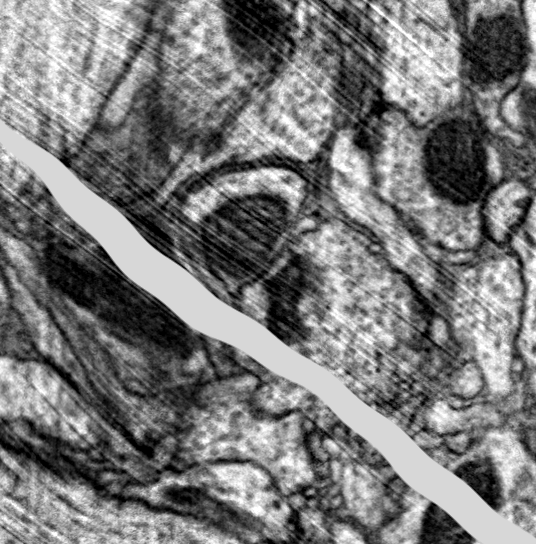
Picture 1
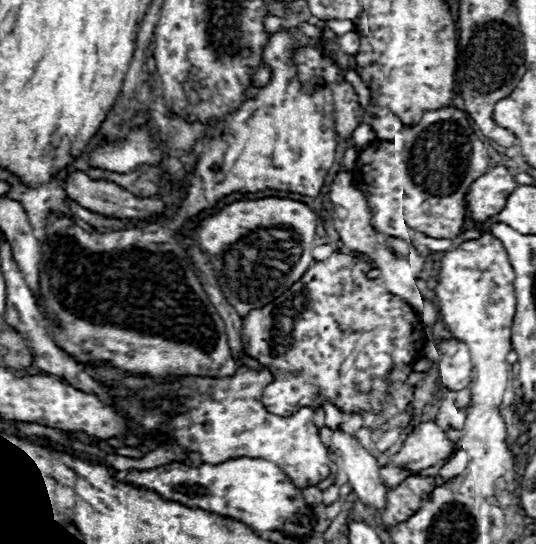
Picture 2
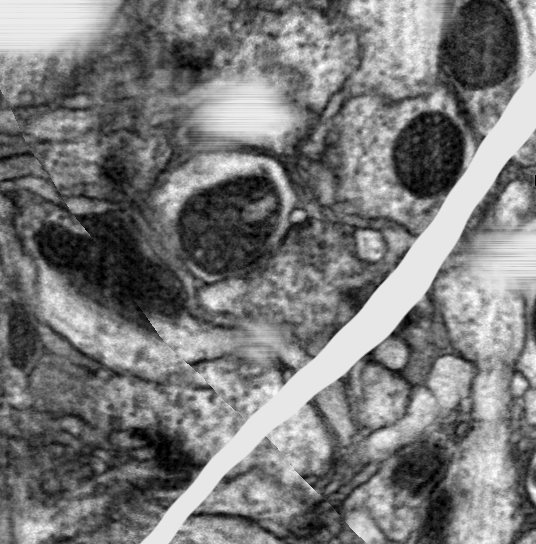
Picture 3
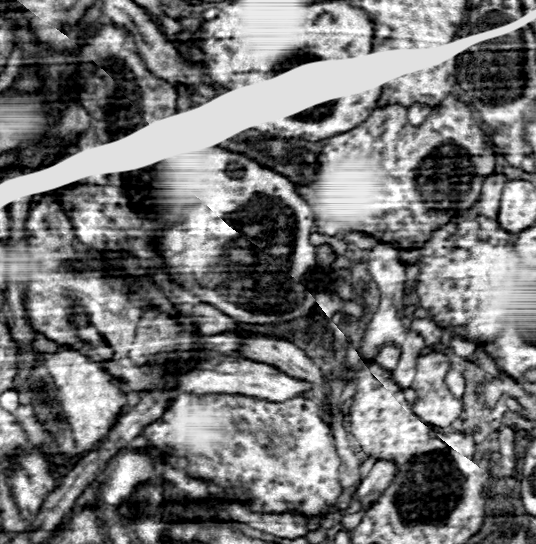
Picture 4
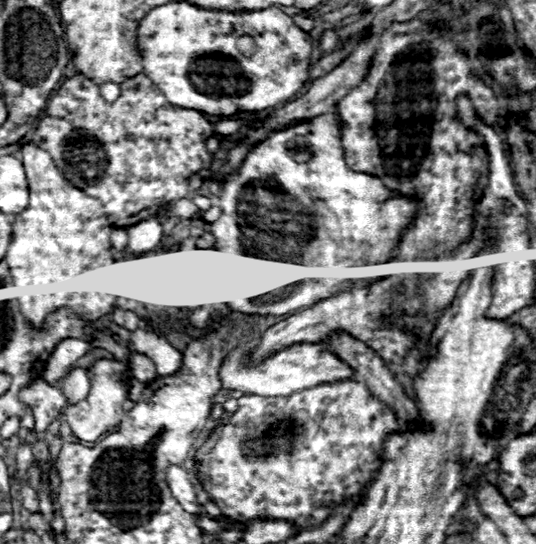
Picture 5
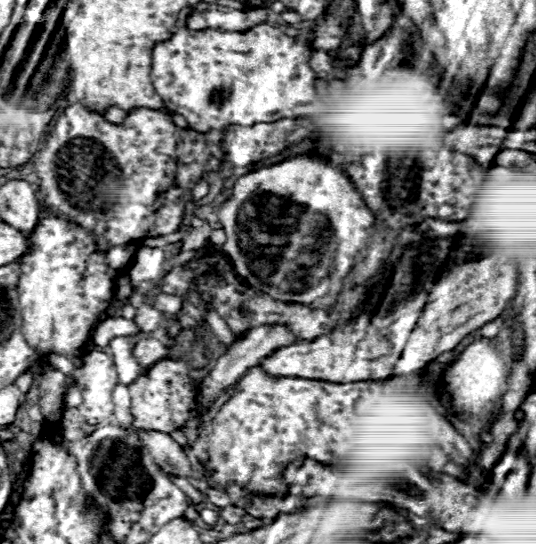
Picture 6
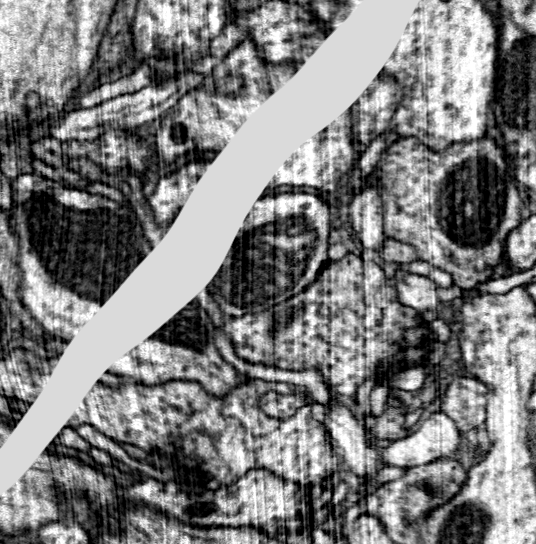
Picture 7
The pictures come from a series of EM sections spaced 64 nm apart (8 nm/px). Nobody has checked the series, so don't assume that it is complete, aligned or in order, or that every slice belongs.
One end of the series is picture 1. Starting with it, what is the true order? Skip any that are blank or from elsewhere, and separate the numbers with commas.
1, 2, 7, 3, 6, 4, 5

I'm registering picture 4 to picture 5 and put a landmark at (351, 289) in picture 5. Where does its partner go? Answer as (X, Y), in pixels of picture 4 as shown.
(198, 303)

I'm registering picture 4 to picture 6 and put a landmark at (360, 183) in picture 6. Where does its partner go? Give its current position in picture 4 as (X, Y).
(191, 208)

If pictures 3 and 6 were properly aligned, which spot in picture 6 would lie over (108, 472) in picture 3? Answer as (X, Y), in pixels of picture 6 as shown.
(427, 468)

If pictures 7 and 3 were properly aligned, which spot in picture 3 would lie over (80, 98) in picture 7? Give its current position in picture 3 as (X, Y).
(78, 97)

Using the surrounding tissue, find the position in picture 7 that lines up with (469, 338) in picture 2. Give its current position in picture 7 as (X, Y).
(491, 384)

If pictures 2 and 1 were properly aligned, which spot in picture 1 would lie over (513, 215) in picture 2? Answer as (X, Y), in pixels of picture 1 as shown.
(533, 226)

